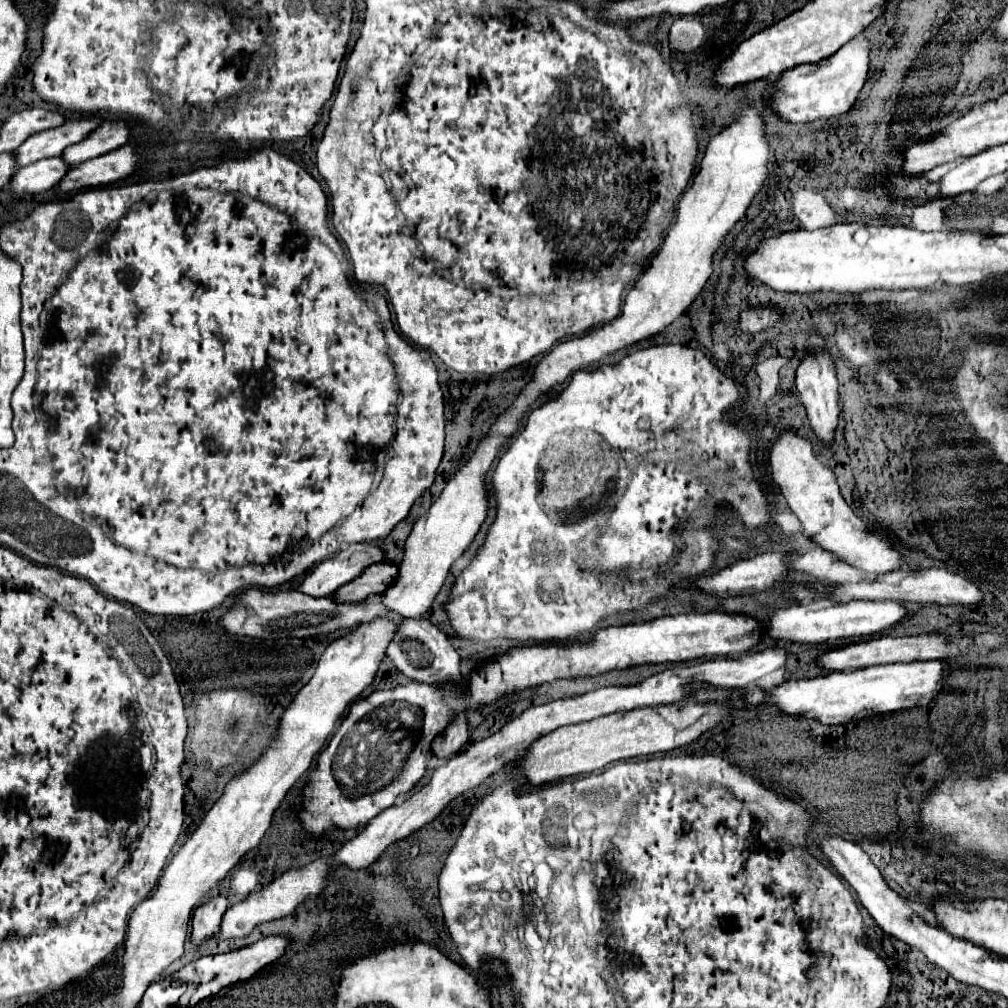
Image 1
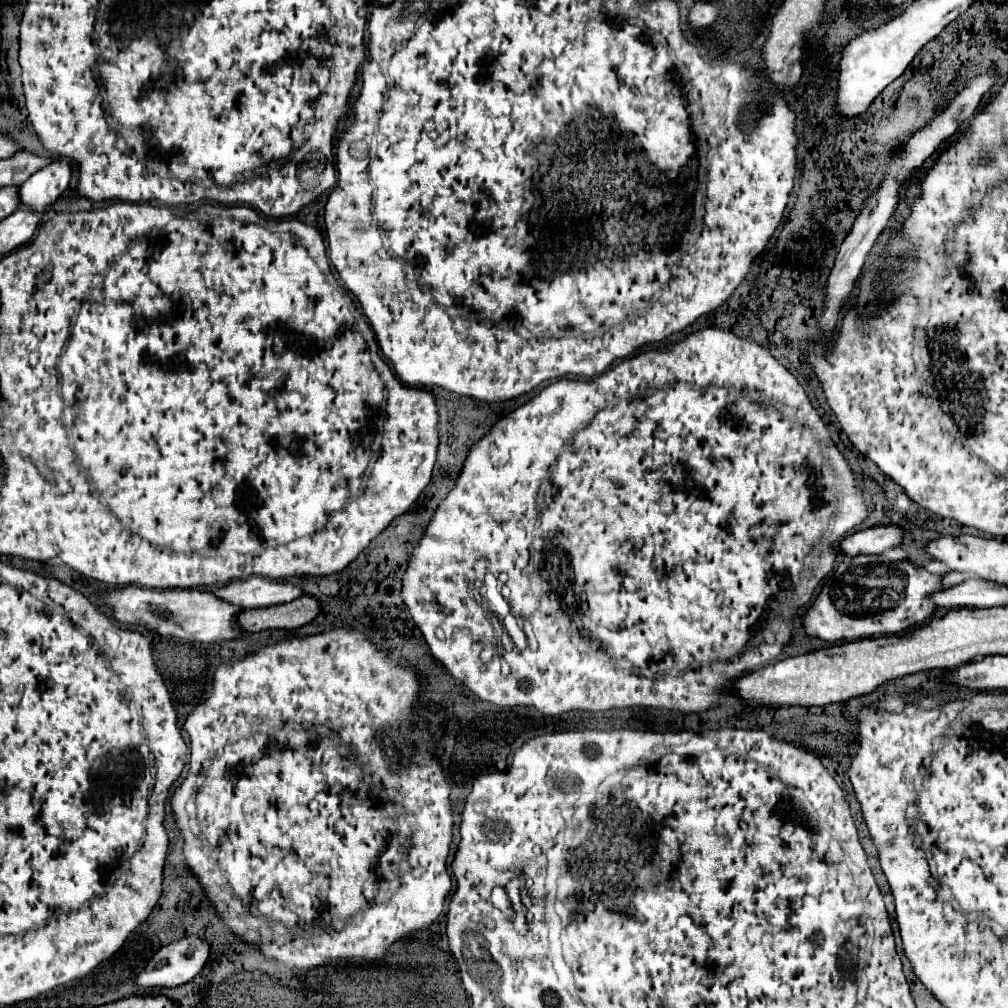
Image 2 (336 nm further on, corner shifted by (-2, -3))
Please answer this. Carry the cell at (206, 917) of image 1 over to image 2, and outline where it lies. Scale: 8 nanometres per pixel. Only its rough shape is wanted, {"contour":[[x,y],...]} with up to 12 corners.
{"contour":[[185,937],[159,949],[135,987],[179,987],[207,963],[209,945]]}

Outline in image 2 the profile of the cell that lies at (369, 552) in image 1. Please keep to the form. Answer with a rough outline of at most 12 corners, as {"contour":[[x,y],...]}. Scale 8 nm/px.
{"contour":[[251,577],[213,595],[241,609],[289,603],[301,589]]}

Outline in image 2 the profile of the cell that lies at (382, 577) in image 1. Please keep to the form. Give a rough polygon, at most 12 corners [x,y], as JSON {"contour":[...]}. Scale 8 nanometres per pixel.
{"contour":[[313,597],[291,603],[243,609],[237,627],[243,633],[297,629],[315,619]]}

